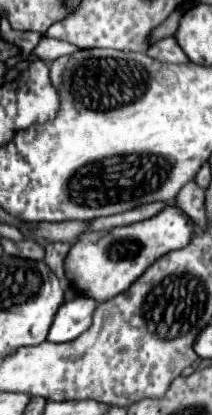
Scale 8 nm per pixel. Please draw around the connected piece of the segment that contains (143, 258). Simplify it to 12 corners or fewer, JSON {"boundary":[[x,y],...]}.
{"boundary":[[178,206],[150,220],[84,234],[66,278],[106,302],[164,254],[188,246]]}

